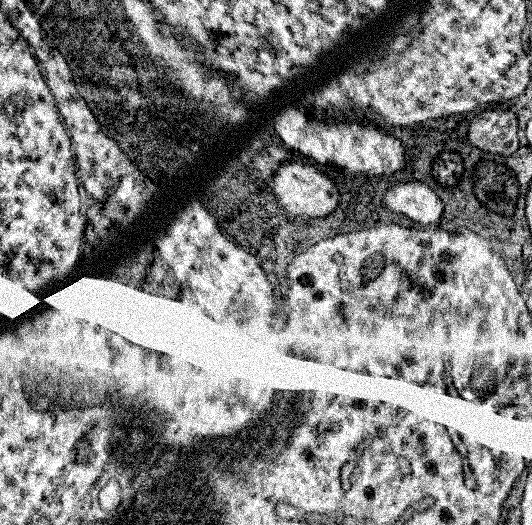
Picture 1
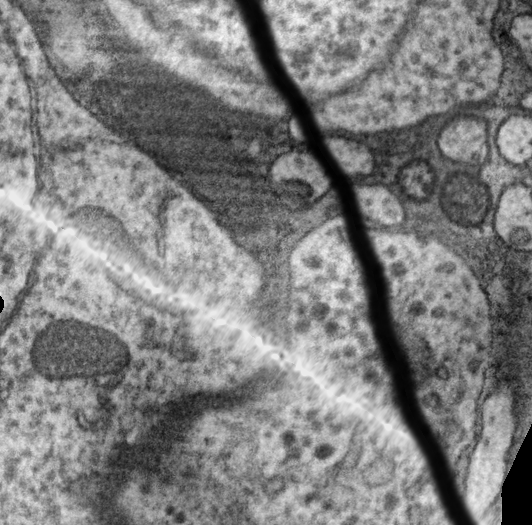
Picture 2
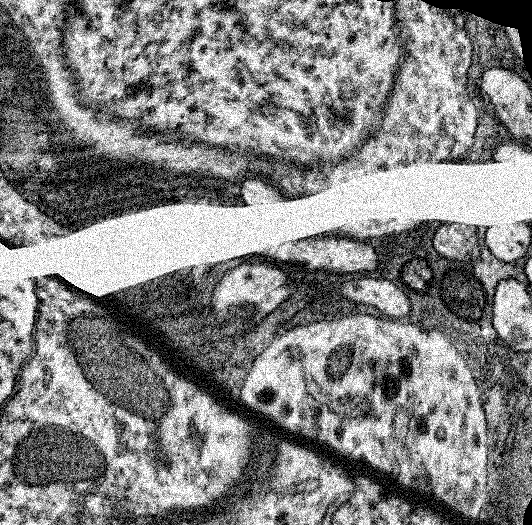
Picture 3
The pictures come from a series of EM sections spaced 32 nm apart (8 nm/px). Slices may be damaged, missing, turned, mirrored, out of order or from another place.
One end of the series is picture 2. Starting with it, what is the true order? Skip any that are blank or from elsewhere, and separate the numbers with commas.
2, 3, 1

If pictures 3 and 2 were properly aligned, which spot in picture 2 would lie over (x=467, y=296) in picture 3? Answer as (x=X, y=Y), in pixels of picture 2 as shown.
(x=470, y=200)

